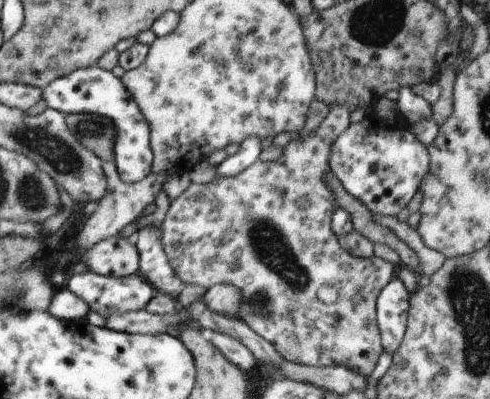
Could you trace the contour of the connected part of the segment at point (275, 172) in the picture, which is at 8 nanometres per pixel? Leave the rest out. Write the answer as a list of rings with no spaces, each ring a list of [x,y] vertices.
[[[346,104],[334,106],[329,110],[326,118],[320,123],[314,133],[307,136],[293,136],[290,140],[289,149],[282,152],[282,158],[278,158],[276,162],[266,162],[257,160],[254,164],[245,168],[236,176],[228,176],[228,178],[215,178],[211,182],[205,184],[190,183],[190,186],[170,203],[166,216],[161,224],[162,246],[166,256],[168,257],[170,266],[174,269],[176,276],[183,283],[195,284],[203,287],[211,287],[217,284],[234,285],[242,292],[242,306],[240,306],[240,319],[243,320],[256,334],[265,338],[280,353],[280,356],[286,358],[287,361],[294,364],[302,364],[309,367],[327,367],[332,365],[344,365],[352,372],[370,376],[380,354],[383,352],[383,344],[381,341],[380,329],[377,325],[376,302],[378,295],[383,288],[394,278],[393,264],[384,262],[376,255],[370,258],[358,258],[348,254],[346,250],[342,250],[339,245],[337,236],[331,227],[333,209],[336,206],[334,193],[324,178],[331,173],[328,166],[328,158],[330,158],[330,148],[332,142],[346,132],[350,126],[350,108]]]

